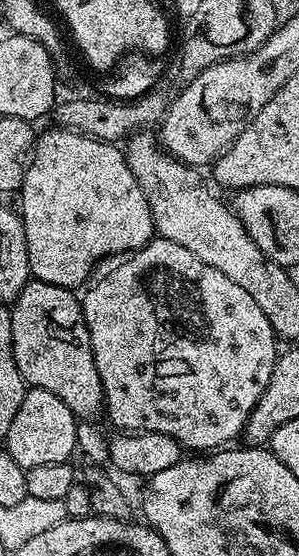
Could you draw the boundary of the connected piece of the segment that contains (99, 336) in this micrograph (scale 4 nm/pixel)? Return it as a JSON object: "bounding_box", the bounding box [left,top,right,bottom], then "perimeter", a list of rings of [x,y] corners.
{"bounding_box":[80,238,279,450],"perimeter":[[[154,238],[136,252],[126,255],[121,262],[122,264],[118,268],[111,269],[102,280],[94,279],[84,289],[85,296],[80,297],[81,313],[89,331],[89,341],[95,358],[95,370],[99,374],[101,383],[104,415],[109,415],[110,422],[122,433],[167,434],[178,440],[182,449],[185,450],[189,450],[189,448],[221,450],[232,445],[236,441],[233,439],[236,436],[238,439],[244,433],[245,423],[255,410],[263,390],[267,390],[267,382],[271,382],[271,374],[277,365],[279,337],[274,332],[271,322],[267,322],[267,314],[263,314],[263,310],[259,310],[259,302],[255,302],[255,298],[251,294],[247,294],[247,290],[242,290],[237,283],[231,282],[231,278],[227,278],[227,274],[223,274],[223,270],[215,270],[215,266],[207,266],[207,262],[195,258],[195,254],[191,254],[191,250],[187,250],[187,246],[179,246],[179,242]]]}

